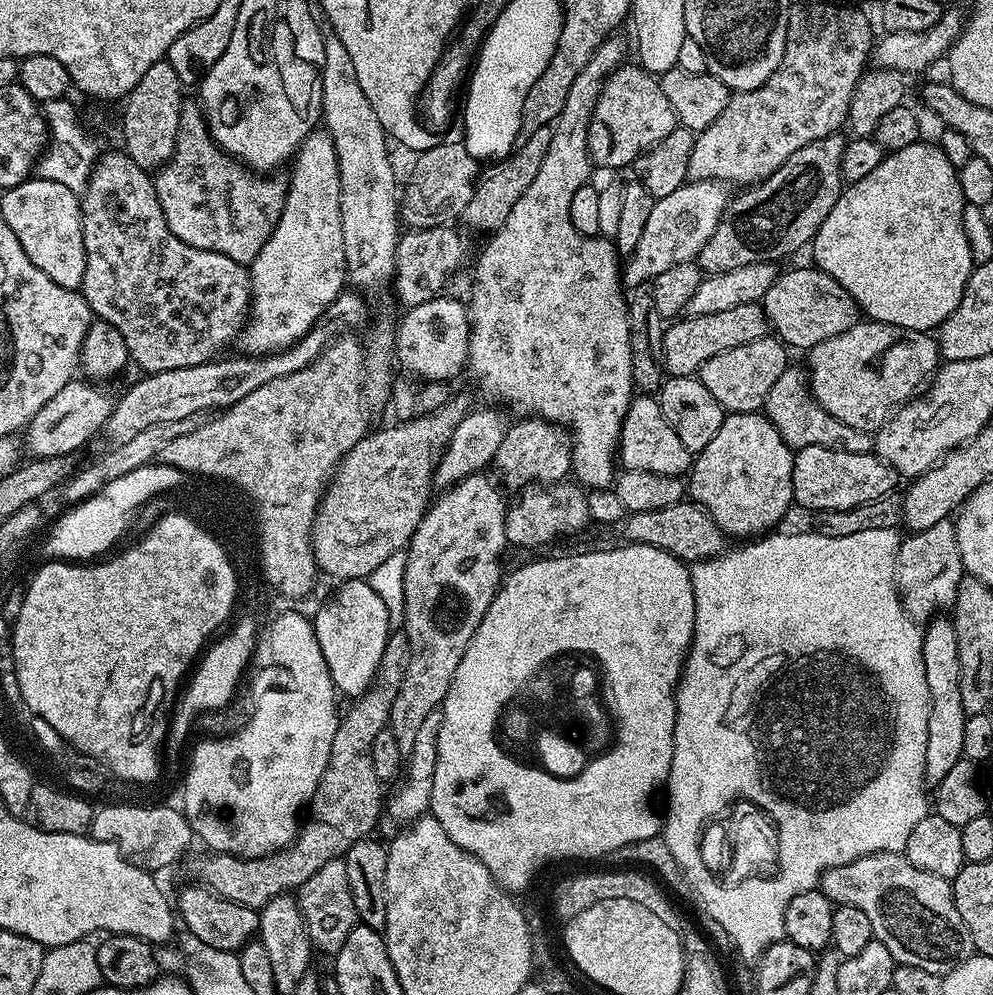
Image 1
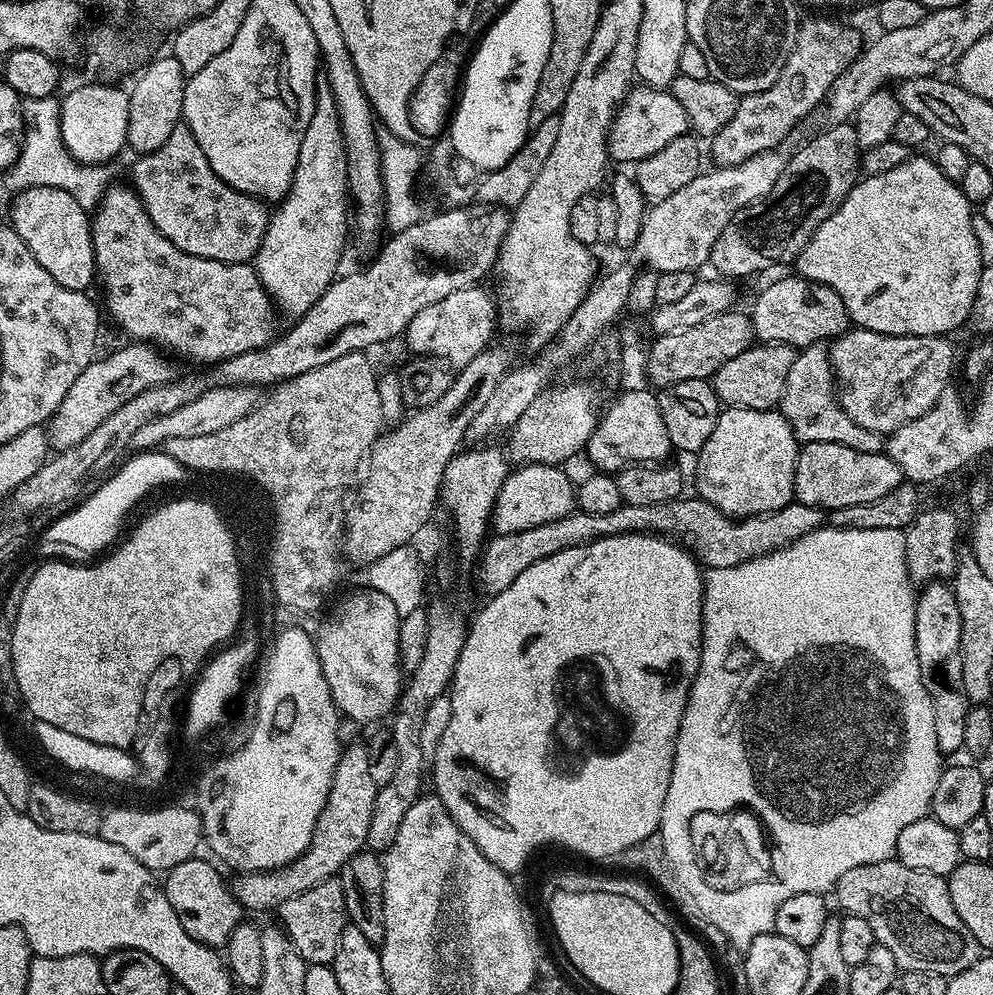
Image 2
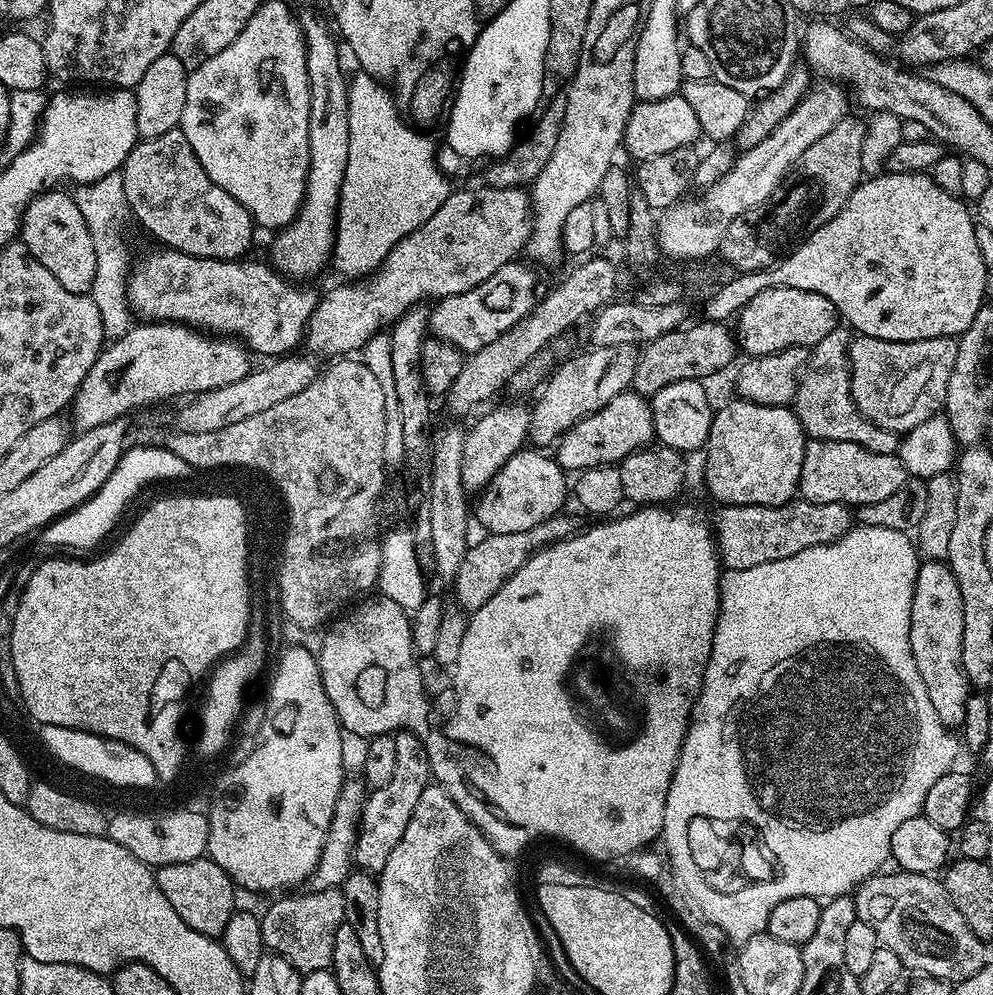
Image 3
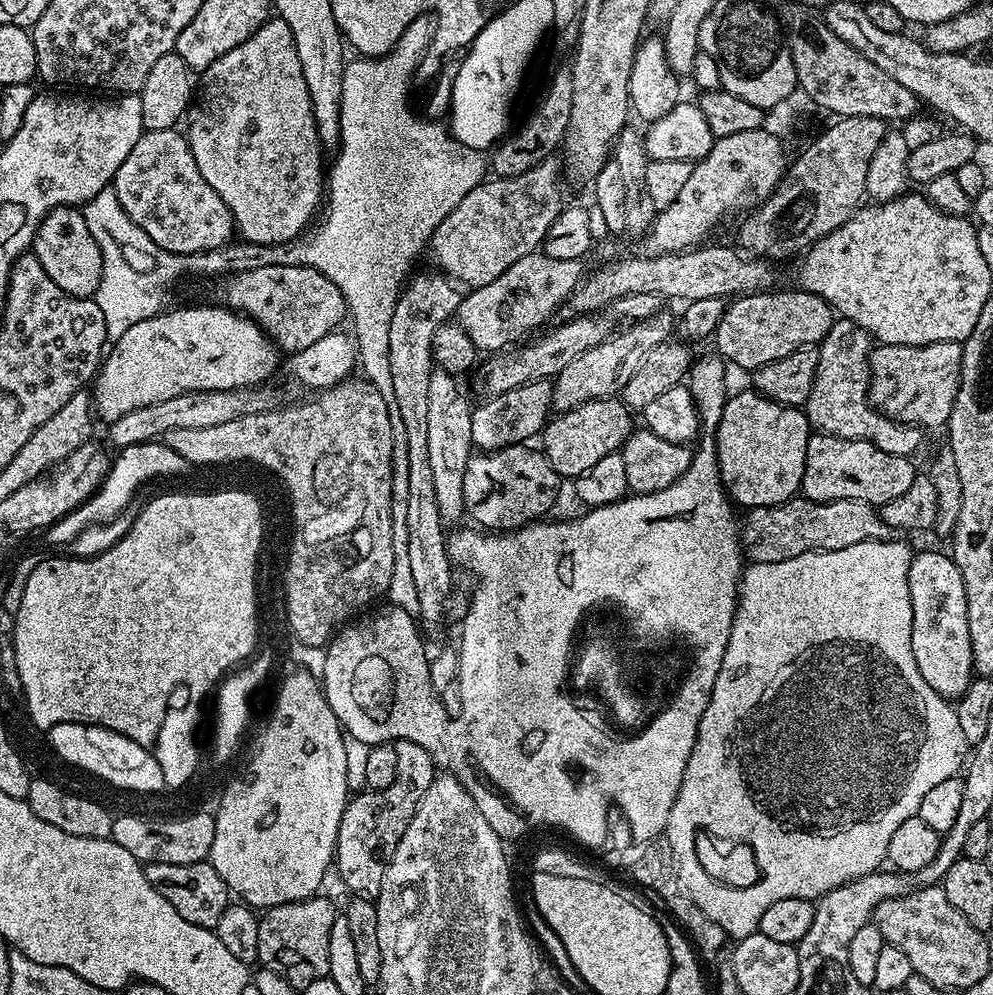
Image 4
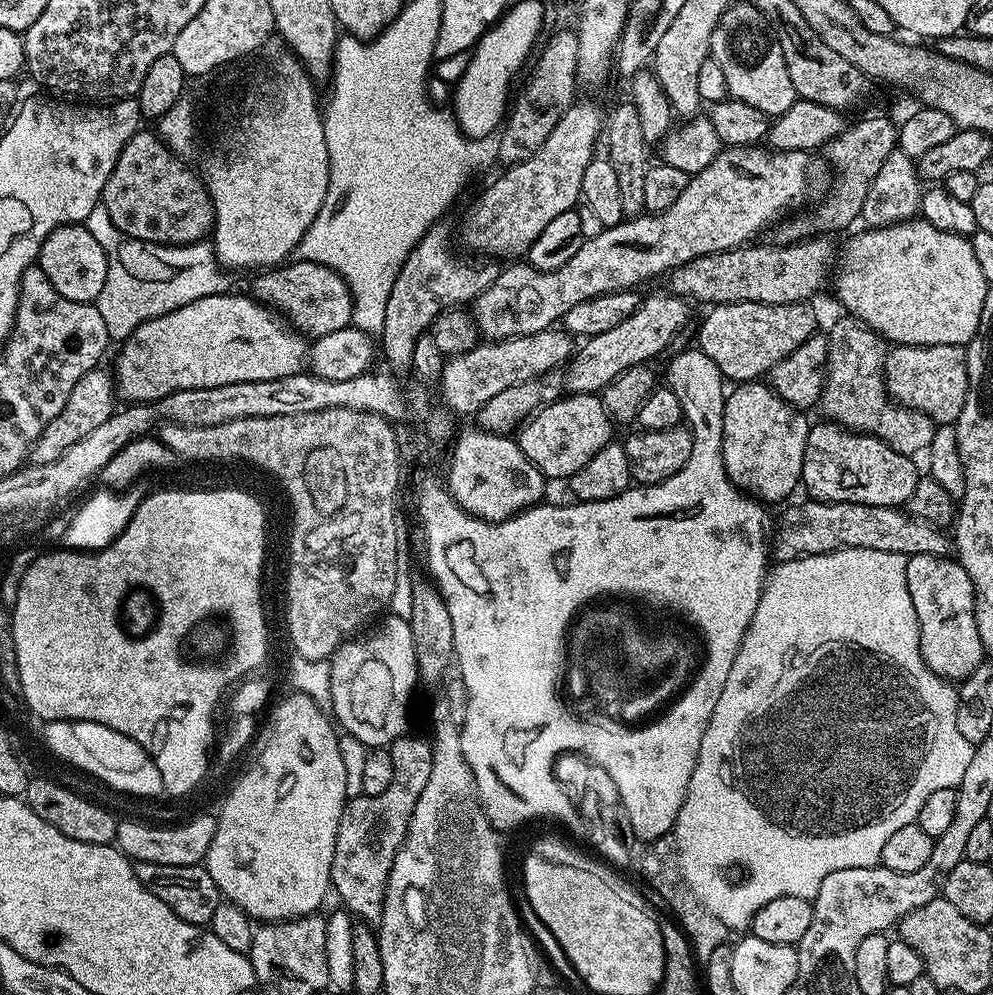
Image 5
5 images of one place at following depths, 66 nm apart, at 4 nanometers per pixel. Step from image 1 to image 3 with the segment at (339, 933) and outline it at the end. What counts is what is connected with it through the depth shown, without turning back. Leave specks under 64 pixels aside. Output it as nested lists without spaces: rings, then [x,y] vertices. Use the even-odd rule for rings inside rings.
[[[340,888],[330,890],[318,890],[317,892],[301,891],[301,896],[296,894],[284,894],[269,906],[260,916],[262,926],[262,938],[264,947],[269,953],[285,956],[296,971],[301,974],[311,974],[318,970],[329,970],[332,966],[334,954],[334,938],[338,934],[338,926],[344,924],[344,893]]]

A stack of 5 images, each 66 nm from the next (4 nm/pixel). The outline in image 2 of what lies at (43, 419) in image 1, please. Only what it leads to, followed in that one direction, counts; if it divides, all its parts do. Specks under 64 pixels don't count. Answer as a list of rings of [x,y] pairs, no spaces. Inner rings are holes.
[[[128,342],[125,348],[120,348],[109,356],[101,355],[93,359],[92,363],[86,366],[86,370],[78,374],[74,386],[70,386],[70,394],[66,394],[62,406],[58,406],[52,419],[47,421],[49,445],[56,450],[78,446],[78,442],[82,442],[86,434],[91,434],[98,425],[106,422],[106,418],[110,418],[110,414],[114,414],[114,410],[118,410],[122,402],[130,402],[134,394],[142,394],[142,390],[150,390],[173,379],[173,361],[166,360],[162,356],[163,353],[155,352],[157,351],[151,345]]]

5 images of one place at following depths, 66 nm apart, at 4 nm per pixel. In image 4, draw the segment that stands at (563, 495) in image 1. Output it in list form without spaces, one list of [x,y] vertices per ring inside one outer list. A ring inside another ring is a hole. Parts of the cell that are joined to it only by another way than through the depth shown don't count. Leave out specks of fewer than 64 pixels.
[[[511,444],[508,448],[500,448],[497,452],[487,454],[476,454],[468,461],[465,470],[465,478],[462,481],[462,494],[464,495],[464,510],[467,519],[473,525],[479,526],[484,530],[491,530],[493,533],[511,532],[524,525],[530,524],[541,519],[540,516],[556,500],[556,491],[562,484],[562,478],[550,466],[550,462],[544,457],[543,451],[536,452],[532,446],[524,444]]]

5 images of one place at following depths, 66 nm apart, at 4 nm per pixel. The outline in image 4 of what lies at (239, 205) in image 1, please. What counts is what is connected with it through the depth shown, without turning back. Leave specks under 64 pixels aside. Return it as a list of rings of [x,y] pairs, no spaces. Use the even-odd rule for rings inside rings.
[[[176,128],[154,130],[153,132],[145,131],[144,135],[138,138],[138,142],[134,142],[134,150],[130,150],[130,154],[126,154],[126,162],[122,162],[122,166],[118,166],[114,187],[118,200],[129,218],[140,226],[164,251],[170,251],[176,255],[194,255],[196,252],[212,251],[215,248],[225,247],[233,239],[234,221],[230,210],[226,206],[226,202],[222,202],[222,198],[218,198],[218,190],[214,190],[214,186],[210,186],[210,182],[206,182],[206,178],[202,178],[202,170],[198,170],[198,162],[194,162],[194,154],[188,145],[188,137],[183,131]]]

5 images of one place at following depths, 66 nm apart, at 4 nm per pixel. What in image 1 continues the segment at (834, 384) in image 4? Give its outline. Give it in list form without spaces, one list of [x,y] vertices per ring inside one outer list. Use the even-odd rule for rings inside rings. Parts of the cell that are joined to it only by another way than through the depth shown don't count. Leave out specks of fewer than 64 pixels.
[[[795,366],[785,368],[783,374],[774,382],[770,394],[764,399],[763,415],[778,430],[778,434],[787,442],[789,448],[799,450],[806,446],[826,446],[846,450],[850,454],[872,452],[874,436],[871,432],[854,430],[854,426],[846,426],[846,422],[838,422],[834,414],[822,408],[812,397],[812,389],[808,386],[808,377]]]

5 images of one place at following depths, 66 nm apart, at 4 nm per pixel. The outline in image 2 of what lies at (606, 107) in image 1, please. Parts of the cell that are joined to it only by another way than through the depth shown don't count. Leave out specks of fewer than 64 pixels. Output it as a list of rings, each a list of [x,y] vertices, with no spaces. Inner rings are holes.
[[[633,86],[628,89],[628,95],[616,109],[616,117],[608,131],[608,155],[613,161],[635,162],[650,158],[650,154],[658,154],[662,146],[667,146],[669,142],[674,142],[674,138],[685,135],[689,128],[686,110],[682,110],[678,98],[674,98],[671,91]]]

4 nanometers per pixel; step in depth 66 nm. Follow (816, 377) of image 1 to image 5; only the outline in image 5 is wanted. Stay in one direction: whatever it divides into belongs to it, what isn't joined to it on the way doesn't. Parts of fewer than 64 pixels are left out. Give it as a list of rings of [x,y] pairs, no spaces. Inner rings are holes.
[[[901,344],[893,347],[884,357],[884,375],[888,394],[903,408],[913,408],[929,416],[936,425],[955,425],[968,393],[968,357],[959,344]]]

